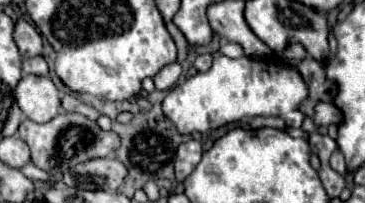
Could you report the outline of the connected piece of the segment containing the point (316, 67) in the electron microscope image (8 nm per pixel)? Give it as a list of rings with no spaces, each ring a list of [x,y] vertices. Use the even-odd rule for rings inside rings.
[[[313,57],[301,59],[297,61],[297,71],[301,73],[301,77],[305,79],[307,87],[309,87],[309,99],[303,103],[303,113],[307,117],[313,117],[315,113],[315,105],[319,101],[327,101],[333,103],[333,99],[337,97],[337,83],[329,81],[325,75],[325,65]]]

